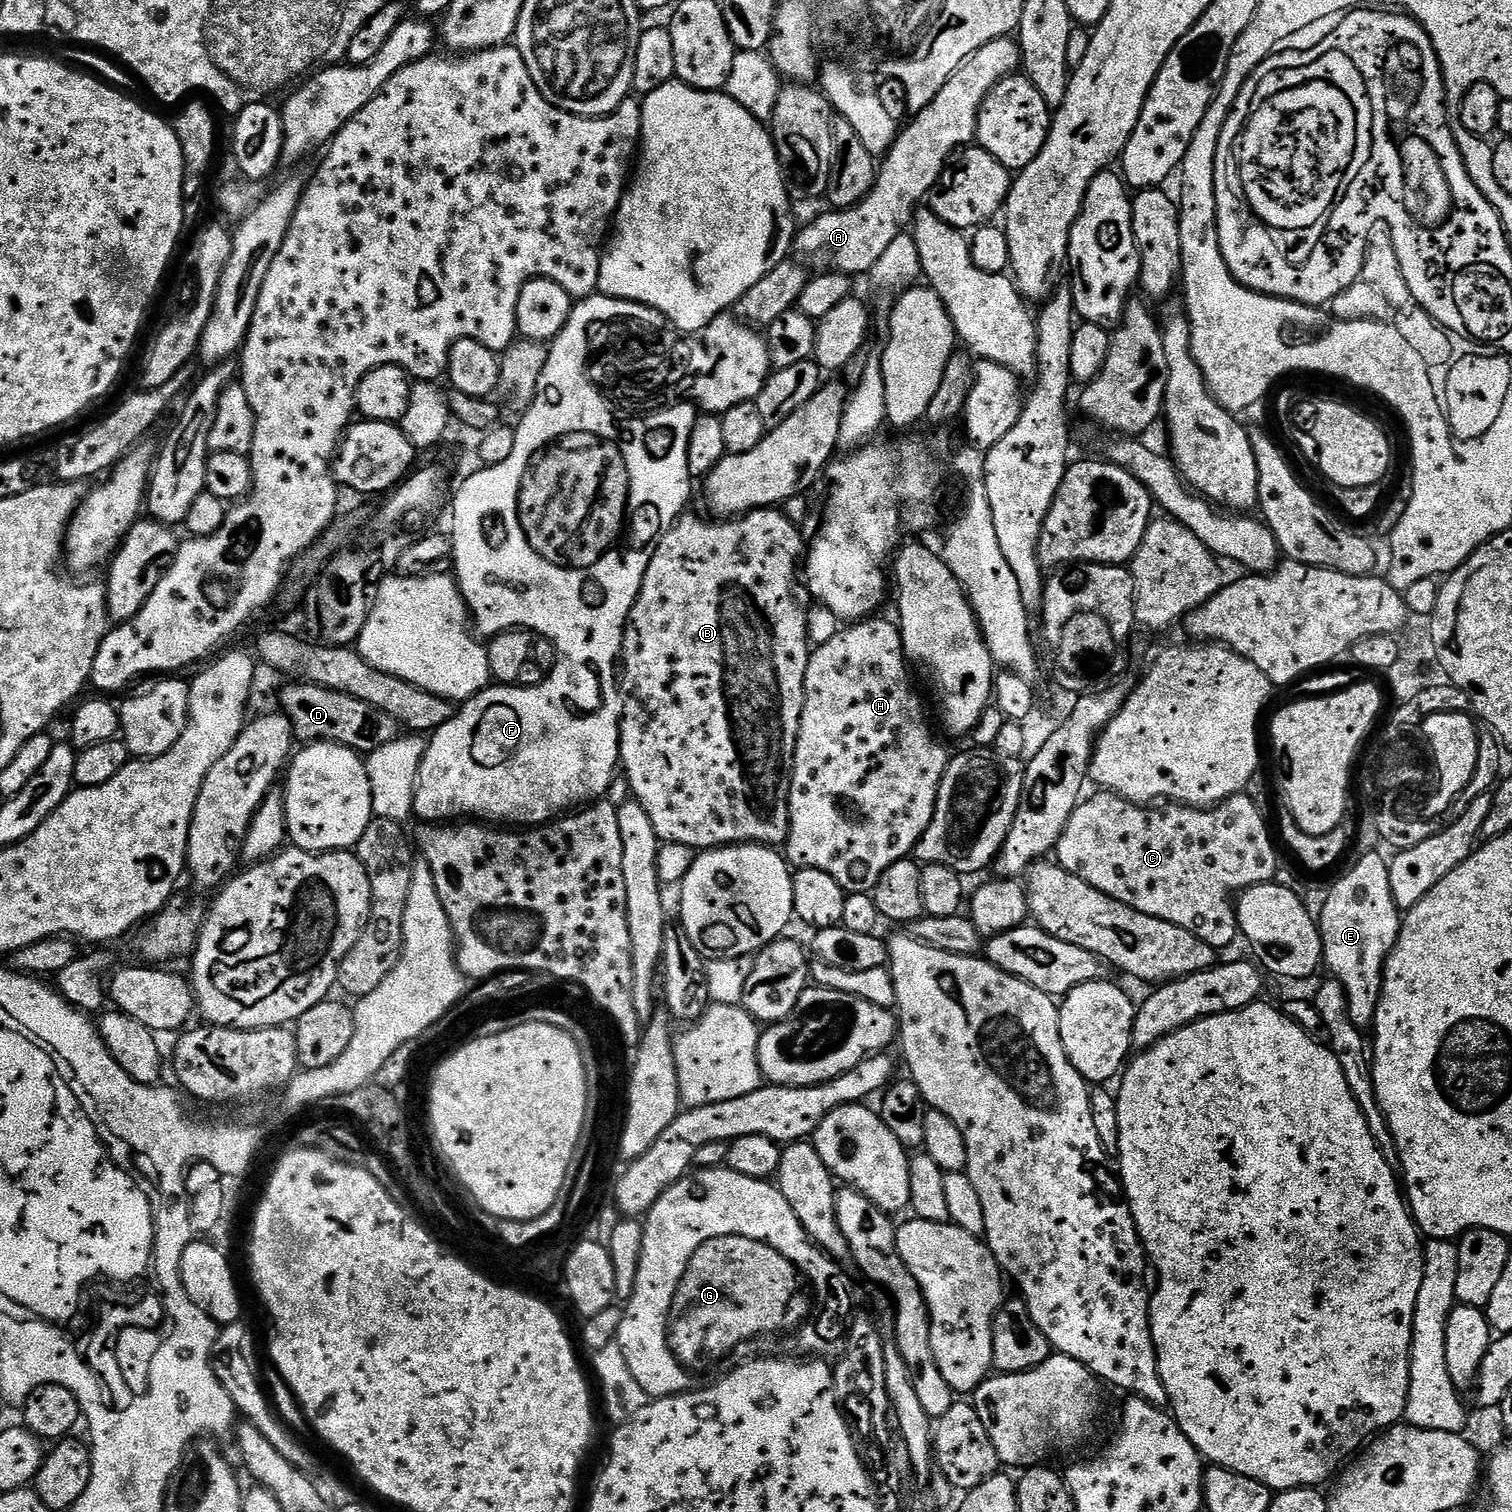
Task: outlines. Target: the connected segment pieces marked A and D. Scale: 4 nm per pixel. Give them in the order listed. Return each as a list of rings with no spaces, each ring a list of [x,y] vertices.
[[[1012,38],[992,40],[990,43],[982,45],[972,56],[967,56],[965,61],[958,66],[957,72],[942,86],[942,90],[938,90],[937,97],[921,112],[915,113],[911,117],[912,121],[909,122],[908,129],[905,132],[903,129],[897,135],[892,149],[887,152],[879,165],[876,181],[870,194],[866,194],[866,198],[854,208],[827,210],[828,212],[822,213],[817,220],[810,221],[805,228],[801,227],[794,237],[795,255],[797,257],[805,256],[816,267],[816,270],[844,272],[853,278],[868,274],[878,262],[878,258],[881,258],[888,249],[890,242],[904,234],[911,225],[918,205],[936,185],[936,179],[942,174],[944,165],[952,159],[957,150],[963,149],[975,141],[978,114],[986,94],[990,94],[990,90],[998,81],[1013,75],[1021,67],[1021,64],[1020,45]]]
[[[296,682],[286,689],[280,696],[279,707],[286,713],[288,720],[292,724],[292,734],[300,742],[319,742],[329,740],[331,744],[341,744],[347,748],[353,748],[355,752],[369,754],[378,750],[387,743],[401,735],[401,725],[397,724],[386,710],[378,710],[366,702],[358,702],[358,698],[350,698],[350,694],[342,694],[334,690],[326,690],[322,686],[311,682]]]

